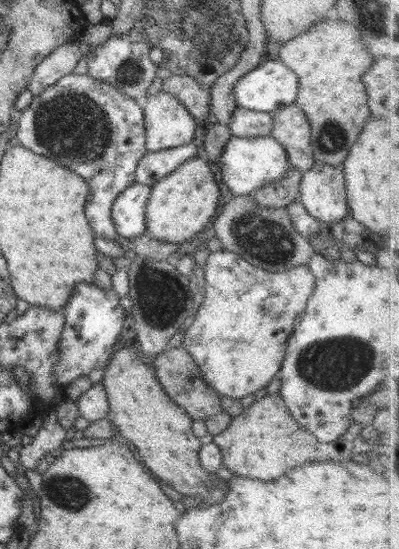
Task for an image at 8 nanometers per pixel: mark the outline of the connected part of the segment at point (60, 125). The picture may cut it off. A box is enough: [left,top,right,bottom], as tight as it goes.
[17,73,147,254]

